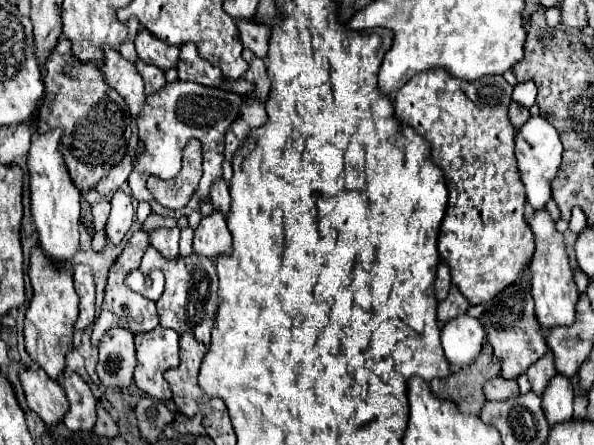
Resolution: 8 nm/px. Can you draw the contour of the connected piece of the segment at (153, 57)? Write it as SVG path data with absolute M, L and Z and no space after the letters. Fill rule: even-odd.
M145 28L139 30L139 34L135 38L135 48L137 48L139 58L145 64L155 64L161 70L175 68L179 52L181 52L179 46L171 46L171 44L161 42L157 36L149 34L149 30L145 30Z

